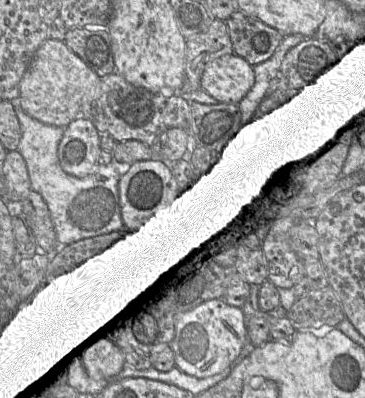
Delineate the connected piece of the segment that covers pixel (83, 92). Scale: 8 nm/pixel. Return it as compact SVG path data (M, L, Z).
M46 39L35 52L19 85L19 100L25 113L53 126L67 127L85 102L98 99L101 78L77 56L64 40Z

